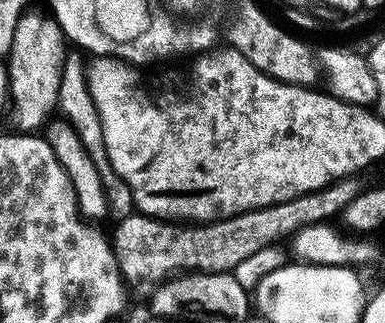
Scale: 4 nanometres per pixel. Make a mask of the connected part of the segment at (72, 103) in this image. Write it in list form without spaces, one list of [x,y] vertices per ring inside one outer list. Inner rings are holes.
[[[78,53],[67,54],[66,63],[62,66],[57,110],[74,127],[80,137],[80,141],[83,142],[84,149],[91,155],[92,162],[96,165],[97,172],[100,173],[103,189],[106,191],[109,214],[113,217],[115,215],[114,219],[119,221],[135,214],[136,208],[132,197],[132,189],[128,189],[128,185],[115,173],[108,161],[108,153],[104,145],[104,133],[100,125],[100,113],[92,101],[92,93],[86,84],[86,63],[84,59],[81,59],[81,57],[83,58],[81,54],[78,54],[79,56],[74,54]]]

